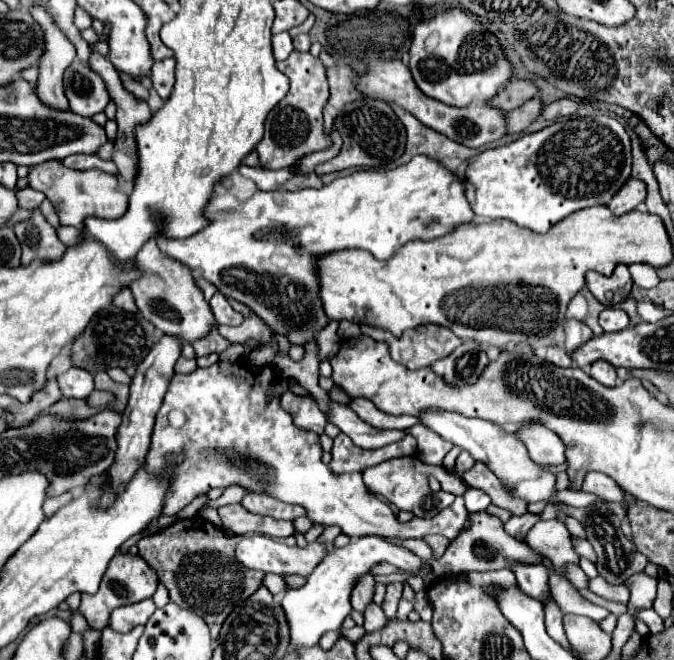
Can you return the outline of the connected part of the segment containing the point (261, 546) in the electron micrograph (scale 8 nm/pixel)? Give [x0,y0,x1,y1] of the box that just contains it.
[237,535,325,577]

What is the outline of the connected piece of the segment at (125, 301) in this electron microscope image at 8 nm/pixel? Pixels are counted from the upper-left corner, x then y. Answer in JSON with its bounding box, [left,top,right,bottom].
[113,291,137,313]

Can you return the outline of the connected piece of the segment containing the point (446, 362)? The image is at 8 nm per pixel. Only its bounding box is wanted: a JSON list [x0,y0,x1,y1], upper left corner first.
[431,343,489,387]

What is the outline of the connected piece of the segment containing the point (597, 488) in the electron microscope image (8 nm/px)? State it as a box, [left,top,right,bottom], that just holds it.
[583,473,628,511]

